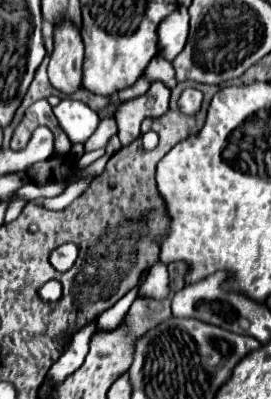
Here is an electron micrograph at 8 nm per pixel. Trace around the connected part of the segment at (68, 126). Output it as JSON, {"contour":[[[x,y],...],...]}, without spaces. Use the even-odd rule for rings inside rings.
{"contour":[[[62,98],[60,104],[54,106],[54,114],[72,144],[86,142],[100,122],[98,114],[86,102],[74,98]]]}

